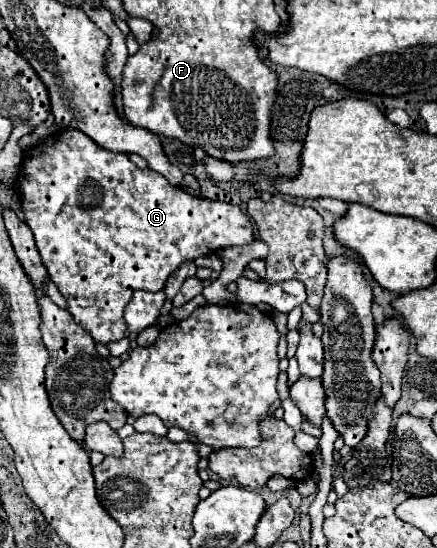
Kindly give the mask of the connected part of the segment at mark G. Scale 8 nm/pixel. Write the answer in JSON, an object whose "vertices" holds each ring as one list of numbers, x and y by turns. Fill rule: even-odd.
{"vertices":[[80,130,52,132,44,142,32,148,32,154,28,150,16,182,20,184,18,192,24,222,34,232,50,280,66,298,66,310,72,314,74,322,84,326,98,344,124,338,124,306,130,302,134,290,158,292,182,262,254,240,252,224,248,216,242,214,240,206,192,196,184,188,168,184,162,174,150,168,138,168,126,154,100,148]]}

